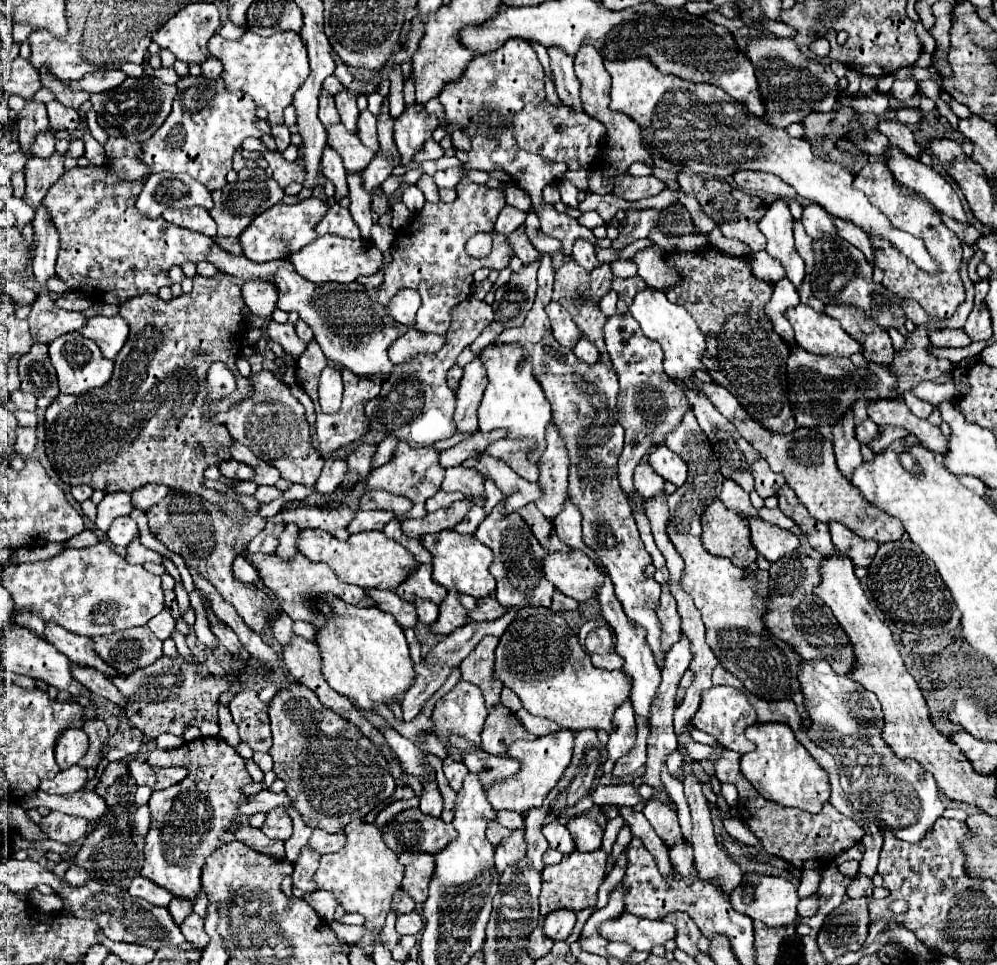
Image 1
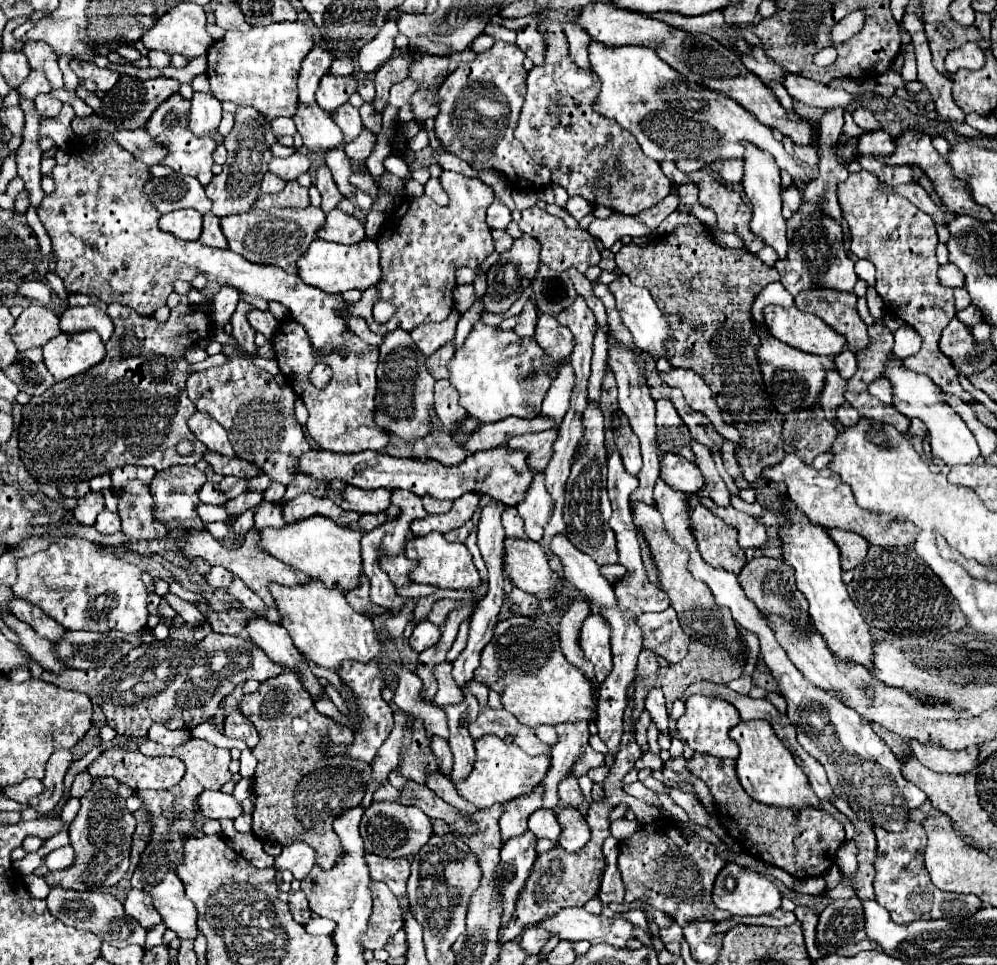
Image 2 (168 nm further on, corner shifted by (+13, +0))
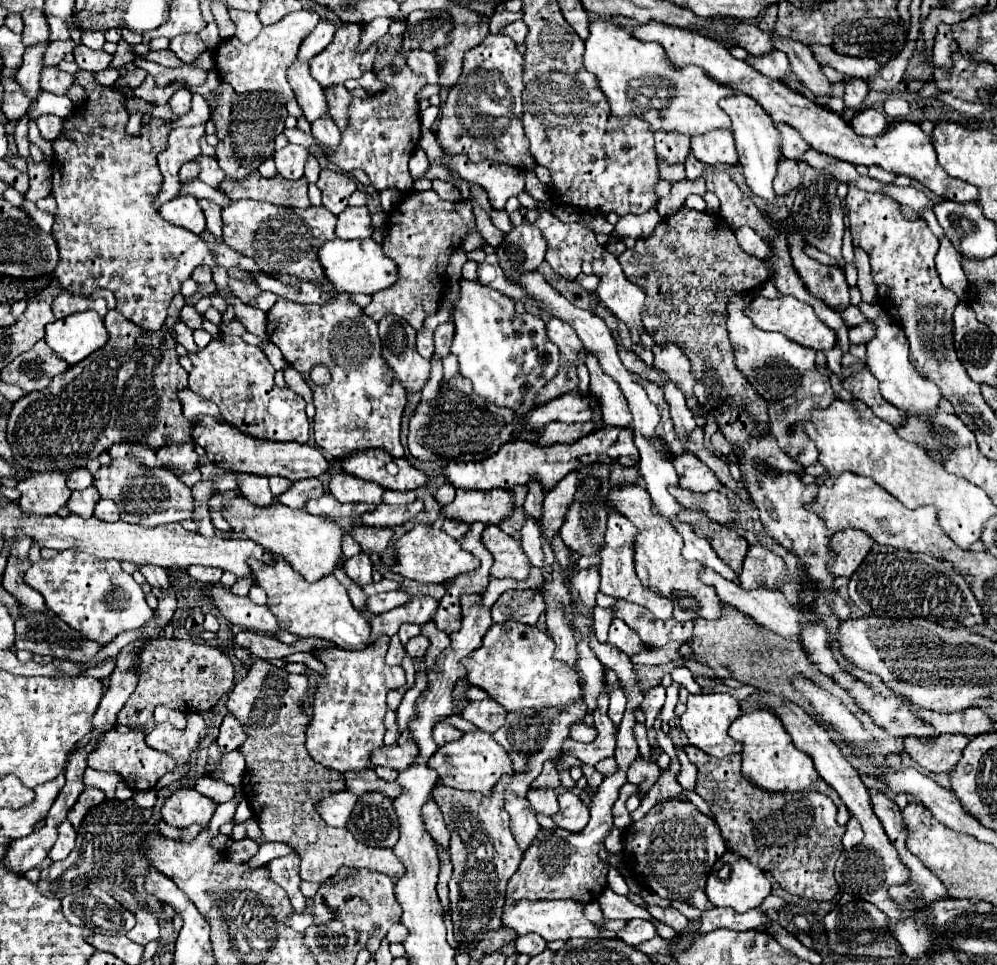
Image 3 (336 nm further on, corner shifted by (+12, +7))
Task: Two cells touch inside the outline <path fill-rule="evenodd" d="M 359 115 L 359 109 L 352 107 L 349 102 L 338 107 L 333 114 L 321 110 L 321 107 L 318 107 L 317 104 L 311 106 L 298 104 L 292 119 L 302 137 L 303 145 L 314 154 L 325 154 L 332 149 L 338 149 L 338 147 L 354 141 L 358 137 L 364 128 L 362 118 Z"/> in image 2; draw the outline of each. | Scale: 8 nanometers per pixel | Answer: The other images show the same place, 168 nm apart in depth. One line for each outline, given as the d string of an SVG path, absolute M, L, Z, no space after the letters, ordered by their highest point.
M349 102L341 105L341 107L337 108L337 111L331 114L333 121L337 123L337 126L339 126L342 131L344 144L354 141L361 131L363 131L364 125L359 115L359 109L352 107Z
M298 104L292 119L302 137L303 145L312 153L325 154L344 146L340 127L333 121L331 114L321 110L317 104Z

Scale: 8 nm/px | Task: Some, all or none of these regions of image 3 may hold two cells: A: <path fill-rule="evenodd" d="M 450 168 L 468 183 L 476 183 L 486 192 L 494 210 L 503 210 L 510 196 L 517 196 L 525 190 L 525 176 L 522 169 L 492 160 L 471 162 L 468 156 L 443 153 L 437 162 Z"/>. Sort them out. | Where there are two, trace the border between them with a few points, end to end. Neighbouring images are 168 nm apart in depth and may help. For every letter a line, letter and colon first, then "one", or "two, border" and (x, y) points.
A: one

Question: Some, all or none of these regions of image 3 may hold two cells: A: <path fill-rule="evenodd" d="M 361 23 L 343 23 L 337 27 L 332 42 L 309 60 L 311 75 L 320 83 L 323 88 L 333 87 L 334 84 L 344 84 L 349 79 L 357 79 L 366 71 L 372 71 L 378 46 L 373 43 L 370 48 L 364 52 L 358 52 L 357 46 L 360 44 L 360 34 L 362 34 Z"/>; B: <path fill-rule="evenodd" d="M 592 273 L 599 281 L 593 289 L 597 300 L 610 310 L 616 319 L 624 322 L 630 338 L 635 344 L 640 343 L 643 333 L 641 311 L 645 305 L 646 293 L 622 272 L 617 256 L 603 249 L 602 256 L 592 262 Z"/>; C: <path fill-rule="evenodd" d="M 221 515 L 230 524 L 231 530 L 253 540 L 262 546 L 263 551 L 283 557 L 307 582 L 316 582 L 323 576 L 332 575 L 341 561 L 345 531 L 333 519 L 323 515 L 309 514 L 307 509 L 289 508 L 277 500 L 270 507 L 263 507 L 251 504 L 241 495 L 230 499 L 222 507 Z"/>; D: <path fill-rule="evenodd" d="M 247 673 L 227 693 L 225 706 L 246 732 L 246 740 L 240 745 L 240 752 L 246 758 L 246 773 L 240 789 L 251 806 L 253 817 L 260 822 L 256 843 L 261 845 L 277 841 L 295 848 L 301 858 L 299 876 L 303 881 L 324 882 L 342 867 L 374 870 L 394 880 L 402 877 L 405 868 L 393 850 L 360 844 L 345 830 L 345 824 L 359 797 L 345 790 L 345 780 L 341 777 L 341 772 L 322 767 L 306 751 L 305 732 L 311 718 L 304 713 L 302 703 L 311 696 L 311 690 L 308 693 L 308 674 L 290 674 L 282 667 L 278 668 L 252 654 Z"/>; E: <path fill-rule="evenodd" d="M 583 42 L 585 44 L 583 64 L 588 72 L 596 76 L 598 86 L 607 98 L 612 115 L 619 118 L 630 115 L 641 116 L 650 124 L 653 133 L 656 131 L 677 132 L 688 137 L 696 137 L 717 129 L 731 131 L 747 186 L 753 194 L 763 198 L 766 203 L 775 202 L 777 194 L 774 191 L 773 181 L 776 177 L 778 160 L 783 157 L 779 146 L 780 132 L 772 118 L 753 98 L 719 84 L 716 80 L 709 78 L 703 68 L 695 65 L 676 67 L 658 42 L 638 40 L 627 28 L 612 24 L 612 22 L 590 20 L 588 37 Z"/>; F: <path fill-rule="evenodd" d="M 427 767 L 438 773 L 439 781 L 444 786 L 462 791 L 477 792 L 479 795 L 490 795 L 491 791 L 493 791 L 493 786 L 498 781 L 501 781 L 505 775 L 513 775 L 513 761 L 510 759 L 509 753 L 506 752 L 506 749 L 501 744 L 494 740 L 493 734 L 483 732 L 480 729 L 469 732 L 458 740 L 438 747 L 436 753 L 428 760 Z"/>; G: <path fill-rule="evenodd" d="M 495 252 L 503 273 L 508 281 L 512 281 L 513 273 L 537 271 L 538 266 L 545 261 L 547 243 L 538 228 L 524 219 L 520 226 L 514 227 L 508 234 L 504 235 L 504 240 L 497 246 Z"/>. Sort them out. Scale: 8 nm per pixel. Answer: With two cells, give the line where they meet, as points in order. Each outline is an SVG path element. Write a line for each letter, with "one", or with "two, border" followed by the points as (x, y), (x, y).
A: one
B: one
C: one
D: two, border (344, 789), (333, 794), (327, 794), (316, 805), (316, 810), (330, 826), (343, 828)
E: two, border (733, 91), (719, 103), (721, 109), (729, 118), (731, 130)
F: one
G: one

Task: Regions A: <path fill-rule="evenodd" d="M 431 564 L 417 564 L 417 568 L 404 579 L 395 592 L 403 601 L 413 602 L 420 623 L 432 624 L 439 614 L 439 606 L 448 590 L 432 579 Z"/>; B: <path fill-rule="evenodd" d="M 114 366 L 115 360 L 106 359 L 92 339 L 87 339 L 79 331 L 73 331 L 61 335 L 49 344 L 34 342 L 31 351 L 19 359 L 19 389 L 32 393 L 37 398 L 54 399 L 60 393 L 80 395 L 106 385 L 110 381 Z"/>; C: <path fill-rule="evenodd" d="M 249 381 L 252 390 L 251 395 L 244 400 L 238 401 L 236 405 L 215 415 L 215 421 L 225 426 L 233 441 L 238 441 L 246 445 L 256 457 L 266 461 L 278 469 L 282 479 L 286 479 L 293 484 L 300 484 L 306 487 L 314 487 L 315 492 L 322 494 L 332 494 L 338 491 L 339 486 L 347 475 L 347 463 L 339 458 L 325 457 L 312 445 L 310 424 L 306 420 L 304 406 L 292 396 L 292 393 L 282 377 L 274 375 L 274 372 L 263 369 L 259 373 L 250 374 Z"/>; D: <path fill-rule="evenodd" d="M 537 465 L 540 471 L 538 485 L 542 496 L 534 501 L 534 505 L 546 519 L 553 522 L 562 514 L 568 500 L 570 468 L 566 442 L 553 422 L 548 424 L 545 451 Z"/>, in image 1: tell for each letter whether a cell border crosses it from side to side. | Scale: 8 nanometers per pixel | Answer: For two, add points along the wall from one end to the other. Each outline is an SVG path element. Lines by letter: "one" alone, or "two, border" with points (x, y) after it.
A: two, border (413, 602), (418, 597), (429, 599), (439, 605)
B: two, border (48, 344), (48, 355), (56, 374), (58, 389), (61, 392)
C: two, border (326, 457), (320, 472), (313, 486)
D: one

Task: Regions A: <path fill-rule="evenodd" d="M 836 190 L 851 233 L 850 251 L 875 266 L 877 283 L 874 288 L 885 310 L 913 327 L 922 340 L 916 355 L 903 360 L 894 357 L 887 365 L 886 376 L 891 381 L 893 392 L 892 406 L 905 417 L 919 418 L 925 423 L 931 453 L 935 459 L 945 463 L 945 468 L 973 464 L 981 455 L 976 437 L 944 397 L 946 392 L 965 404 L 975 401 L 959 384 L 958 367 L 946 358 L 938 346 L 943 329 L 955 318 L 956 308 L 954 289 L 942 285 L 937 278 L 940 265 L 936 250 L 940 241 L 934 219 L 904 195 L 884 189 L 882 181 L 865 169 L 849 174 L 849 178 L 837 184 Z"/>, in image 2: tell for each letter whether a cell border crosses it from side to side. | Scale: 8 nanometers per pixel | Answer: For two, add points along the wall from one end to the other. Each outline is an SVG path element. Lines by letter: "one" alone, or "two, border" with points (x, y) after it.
A: two, border (902, 360), (901, 363), (905, 368), (926, 374), (943, 392)

